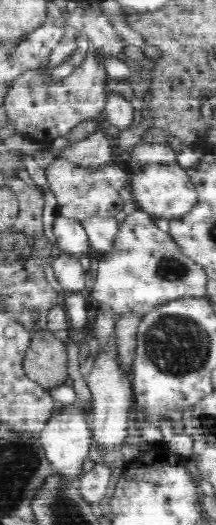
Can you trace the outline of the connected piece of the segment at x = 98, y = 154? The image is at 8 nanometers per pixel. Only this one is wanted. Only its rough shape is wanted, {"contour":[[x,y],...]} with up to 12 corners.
{"contour":[[101,127],[70,144],[59,157],[95,170],[115,148]]}

